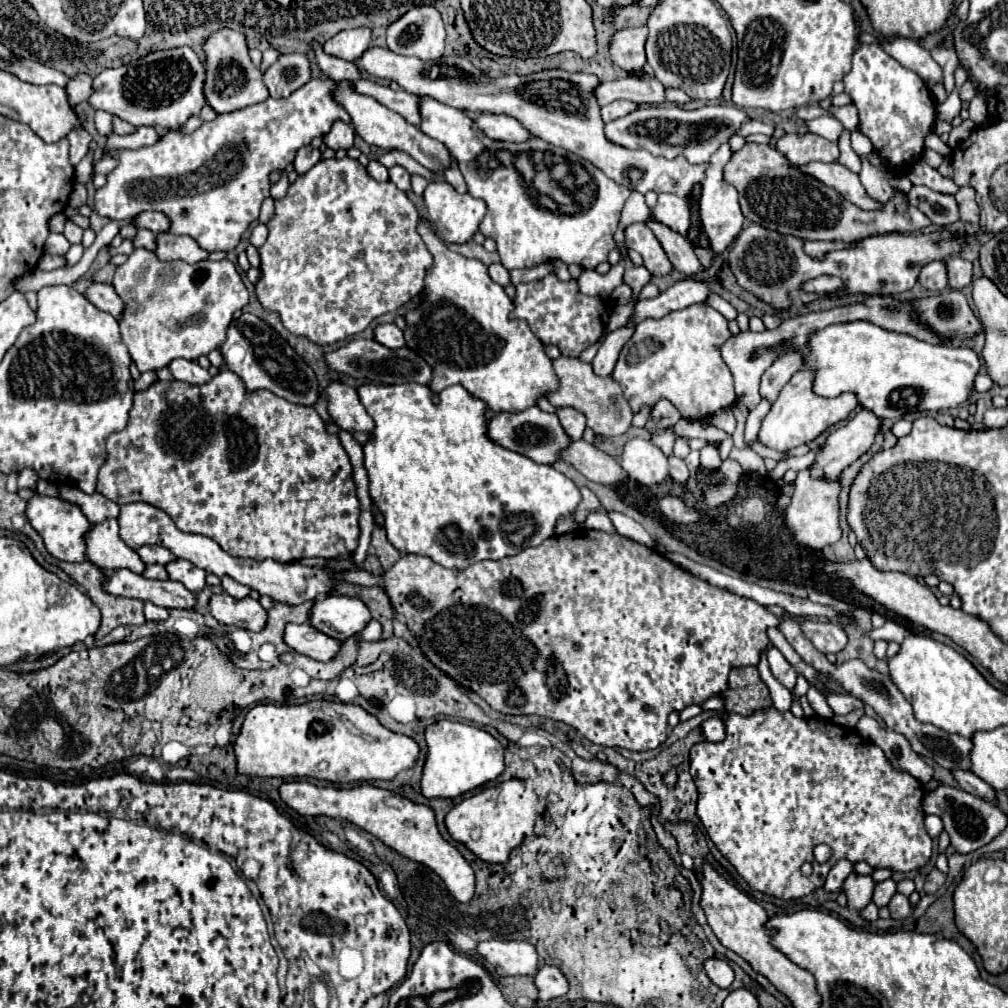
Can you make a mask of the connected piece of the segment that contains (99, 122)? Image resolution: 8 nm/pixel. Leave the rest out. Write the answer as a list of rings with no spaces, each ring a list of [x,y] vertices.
[[[97,110],[97,112],[95,112],[95,126],[97,126],[99,134],[109,136],[109,134],[113,132],[113,116],[111,116],[109,112]]]

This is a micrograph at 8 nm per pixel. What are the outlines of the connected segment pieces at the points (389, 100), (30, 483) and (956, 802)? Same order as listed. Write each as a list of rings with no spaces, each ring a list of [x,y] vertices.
[[[357,80],[353,82],[353,90],[365,96],[375,98],[377,102],[381,102],[383,106],[387,106],[389,110],[401,114],[409,124],[419,126],[421,124],[421,116],[419,116],[419,108],[417,108],[417,96],[409,94],[405,90],[391,90],[389,86],[377,84],[373,80]]]
[[[21,470],[19,472],[19,488],[35,488],[37,482],[37,474],[33,470]]]
[[[943,784],[923,798],[923,812],[935,814],[943,820],[945,832],[951,838],[951,846],[959,854],[967,854],[967,852],[973,852],[973,850],[989,844],[1007,824],[1007,816],[995,804],[985,802],[965,790],[943,786]]]

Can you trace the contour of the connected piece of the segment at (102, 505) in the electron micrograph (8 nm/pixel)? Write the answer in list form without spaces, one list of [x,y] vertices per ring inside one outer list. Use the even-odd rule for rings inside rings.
[[[59,486],[59,496],[65,498],[67,502],[73,502],[81,508],[81,512],[87,516],[89,522],[103,522],[107,518],[117,518],[117,512],[119,512],[119,506],[113,504],[111,500],[107,500],[105,496],[101,494],[85,494],[77,488],[71,488],[71,486]]]

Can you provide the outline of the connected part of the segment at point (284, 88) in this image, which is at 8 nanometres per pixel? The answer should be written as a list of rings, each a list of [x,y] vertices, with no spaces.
[[[283,54],[263,74],[263,82],[273,98],[287,98],[311,80],[311,60],[307,54]]]

